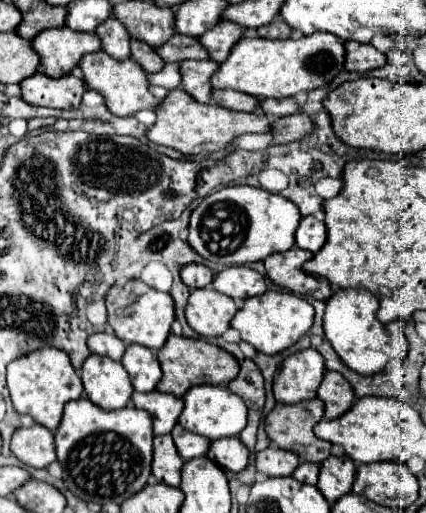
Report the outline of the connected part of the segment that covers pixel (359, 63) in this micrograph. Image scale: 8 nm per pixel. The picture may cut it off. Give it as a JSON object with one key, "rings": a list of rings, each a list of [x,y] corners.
{"rings":[[[344,41],[344,49],[346,49],[346,63],[344,63],[344,67],[348,71],[364,73],[364,71],[378,69],[378,67],[382,67],[386,63],[386,55],[376,51],[370,43]]]}

